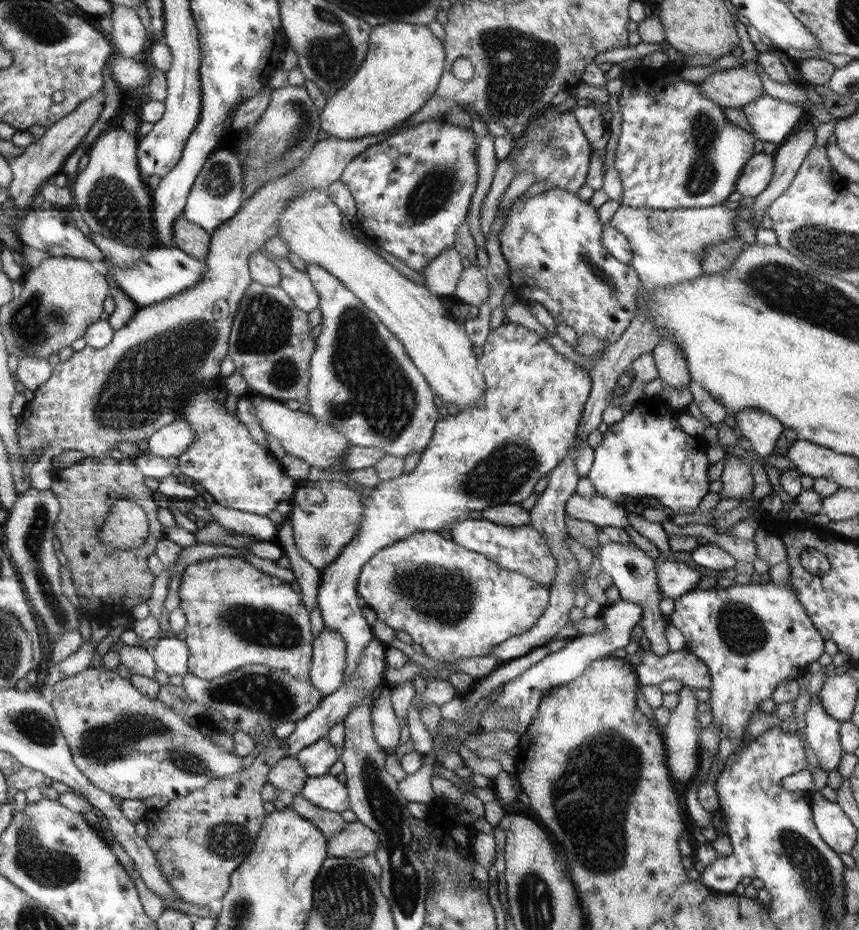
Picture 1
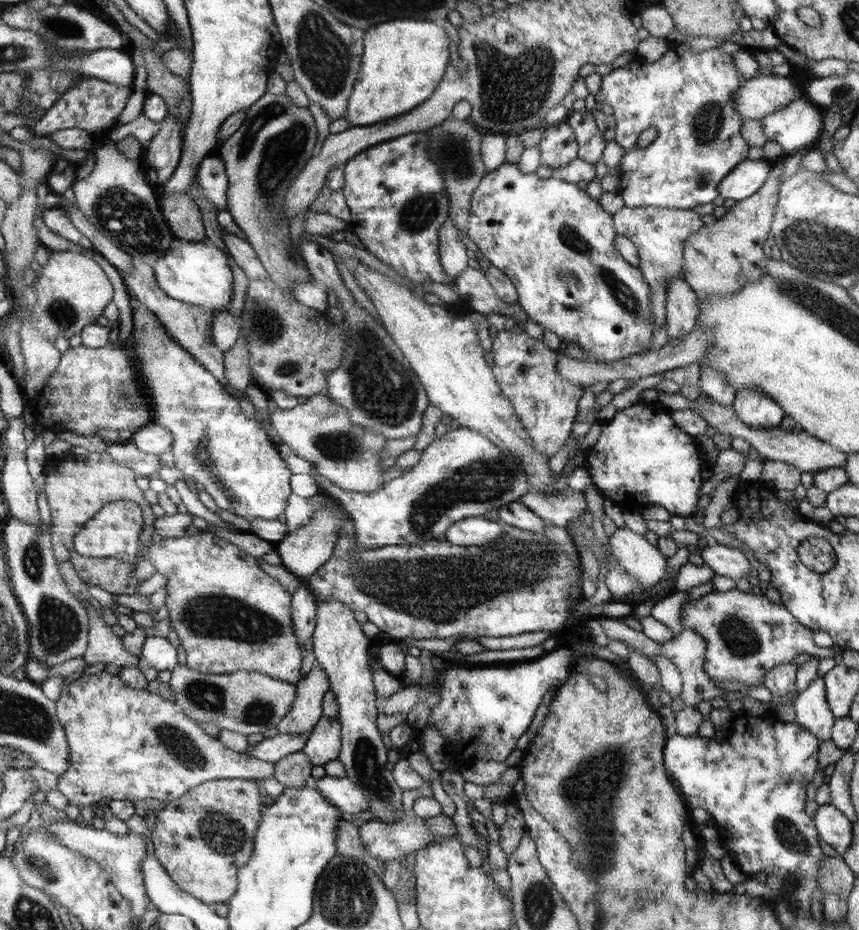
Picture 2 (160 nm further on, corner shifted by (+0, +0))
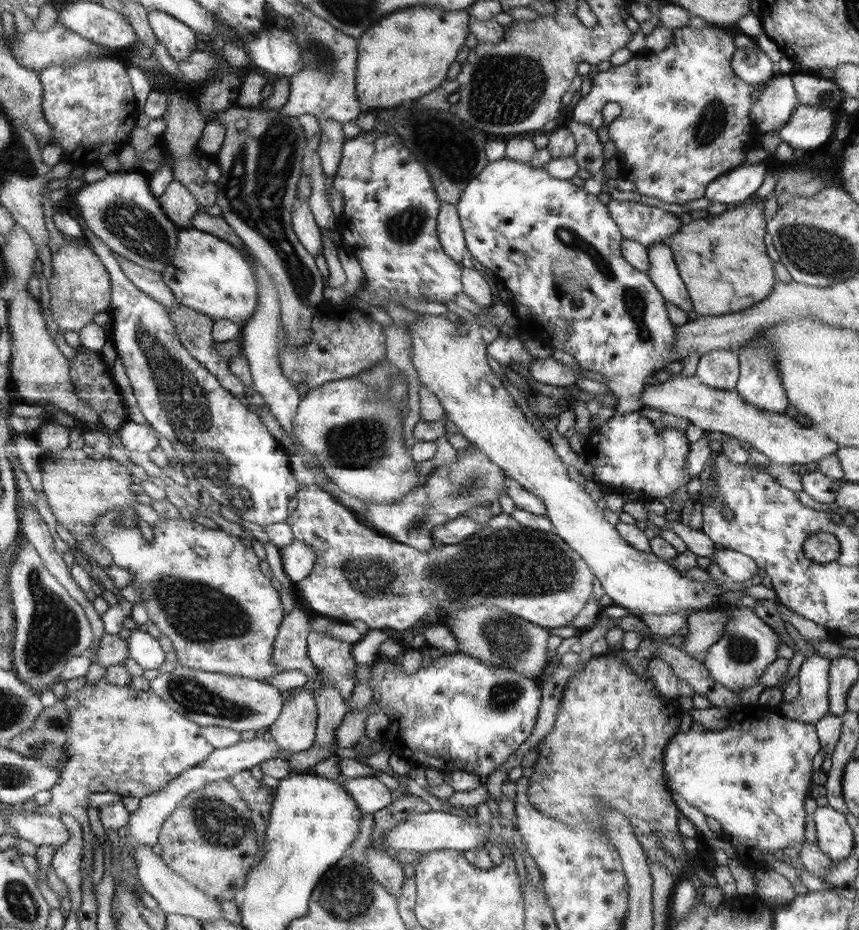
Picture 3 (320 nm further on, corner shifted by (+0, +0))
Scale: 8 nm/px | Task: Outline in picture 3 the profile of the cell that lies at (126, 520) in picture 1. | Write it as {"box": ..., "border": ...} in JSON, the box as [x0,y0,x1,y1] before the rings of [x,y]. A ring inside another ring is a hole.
{"box":[92,508,284,681],"border":[[[115,508],[106,512],[94,522],[94,531],[92,538],[96,543],[110,551],[113,563],[124,570],[127,570],[132,576],[132,584],[135,584],[140,590],[139,603],[144,604],[148,613],[149,623],[154,622],[161,630],[162,634],[166,635],[171,641],[174,650],[178,653],[178,661],[181,661],[185,667],[192,668],[196,671],[212,672],[217,674],[226,674],[228,676],[236,676],[240,678],[250,678],[251,680],[265,681],[266,678],[280,674],[280,669],[276,667],[276,663],[272,661],[272,650],[274,650],[274,642],[278,636],[278,626],[284,618],[284,610],[280,604],[280,594],[276,588],[272,588],[270,584],[270,576],[266,578],[264,572],[260,570],[258,564],[258,556],[252,552],[250,544],[246,546],[238,534],[228,534],[223,529],[205,528],[202,524],[196,521],[185,520],[182,517],[179,519],[168,519],[160,517],[153,525],[152,540],[146,540],[142,535],[142,531],[136,527],[122,527],[119,524],[121,517],[120,508]]]}

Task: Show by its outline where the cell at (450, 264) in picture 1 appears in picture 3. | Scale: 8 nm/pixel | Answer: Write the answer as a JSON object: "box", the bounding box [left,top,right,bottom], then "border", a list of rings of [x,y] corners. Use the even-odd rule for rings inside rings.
{"box":[439,204,469,262],"border":[[[444,204],[439,215],[439,242],[456,262],[461,262],[469,252],[458,208],[454,204]]]}

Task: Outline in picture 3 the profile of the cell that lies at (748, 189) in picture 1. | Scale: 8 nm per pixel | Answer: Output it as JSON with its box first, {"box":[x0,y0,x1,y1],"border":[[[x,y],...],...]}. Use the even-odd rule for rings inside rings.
{"box":[705,162,766,204],"border":[[[763,162],[741,165],[730,173],[716,178],[706,188],[705,198],[711,203],[742,204],[756,194],[764,182],[766,173],[766,166]]]}

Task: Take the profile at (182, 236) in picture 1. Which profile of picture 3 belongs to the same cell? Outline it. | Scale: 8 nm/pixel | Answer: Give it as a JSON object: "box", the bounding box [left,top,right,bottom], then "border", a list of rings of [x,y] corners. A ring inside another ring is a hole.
{"box":[160,182,199,230],"border":[[[172,182],[168,186],[167,193],[160,198],[163,211],[167,218],[180,229],[190,230],[194,228],[194,216],[199,211],[199,204],[194,199],[188,188],[180,182]]]}

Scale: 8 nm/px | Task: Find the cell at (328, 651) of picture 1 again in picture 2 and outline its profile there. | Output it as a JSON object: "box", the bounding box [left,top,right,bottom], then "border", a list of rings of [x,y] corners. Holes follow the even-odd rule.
{"box":[277,664,330,734],"border":[[[315,664],[308,675],[296,685],[296,700],[290,712],[277,724],[280,734],[309,734],[316,723],[323,718],[323,700],[330,690],[326,673]]]}

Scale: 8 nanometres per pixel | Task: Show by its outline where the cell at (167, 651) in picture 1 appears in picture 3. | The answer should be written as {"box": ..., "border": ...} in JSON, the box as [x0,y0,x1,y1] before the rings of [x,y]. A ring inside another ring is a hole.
{"box":[128,625,166,670],"border":[[[132,625],[132,634],[128,638],[128,655],[144,670],[158,670],[166,662],[166,652],[147,632],[143,632]]]}

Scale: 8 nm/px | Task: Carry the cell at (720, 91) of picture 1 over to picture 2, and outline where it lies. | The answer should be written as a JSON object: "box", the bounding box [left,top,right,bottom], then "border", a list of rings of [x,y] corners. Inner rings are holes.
{"box":[733,75,797,120],"border":[[[768,75],[748,79],[735,92],[733,103],[744,119],[761,120],[797,98],[797,85],[788,77]]]}

